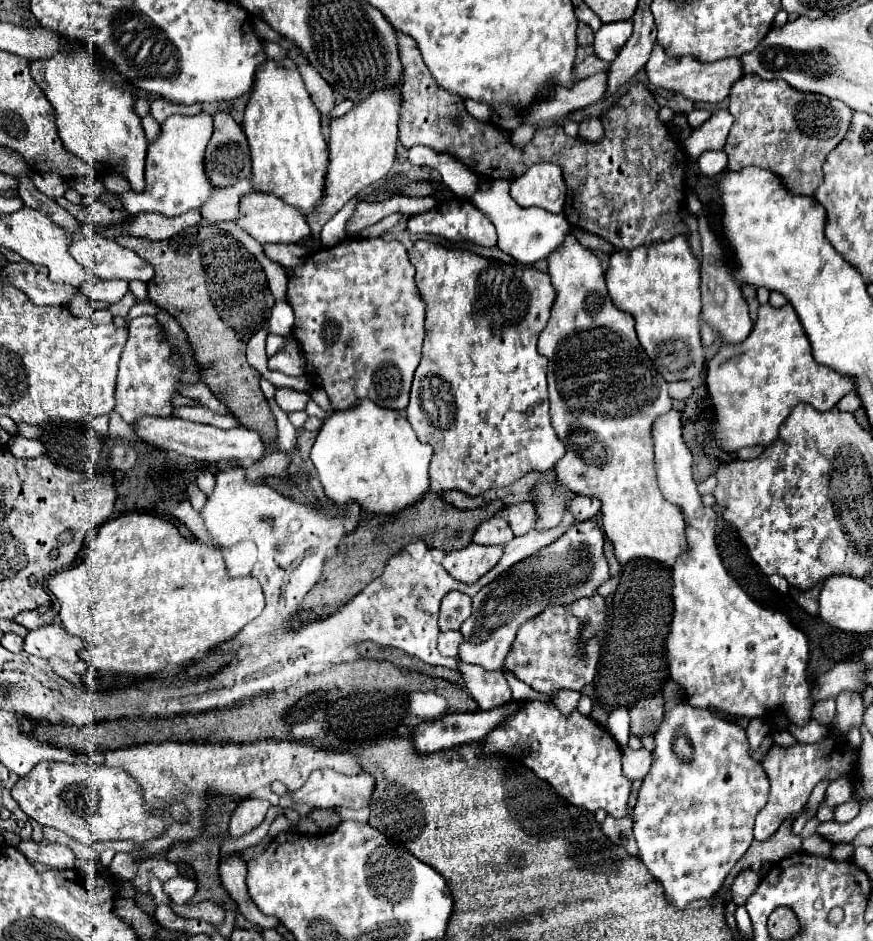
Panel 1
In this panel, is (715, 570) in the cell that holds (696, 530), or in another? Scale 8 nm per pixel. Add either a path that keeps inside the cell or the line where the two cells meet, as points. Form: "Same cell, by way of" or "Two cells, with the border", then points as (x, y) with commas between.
Same cell, by way of (703, 550)

